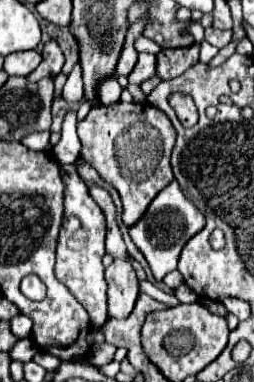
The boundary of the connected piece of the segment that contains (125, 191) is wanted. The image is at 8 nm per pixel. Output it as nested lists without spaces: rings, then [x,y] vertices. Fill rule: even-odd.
[[[147,103],[99,105],[77,123],[81,157],[97,169],[101,179],[117,189],[123,203],[123,223],[133,225],[149,207],[153,197],[173,181],[169,157],[175,145],[175,129],[163,111]]]

